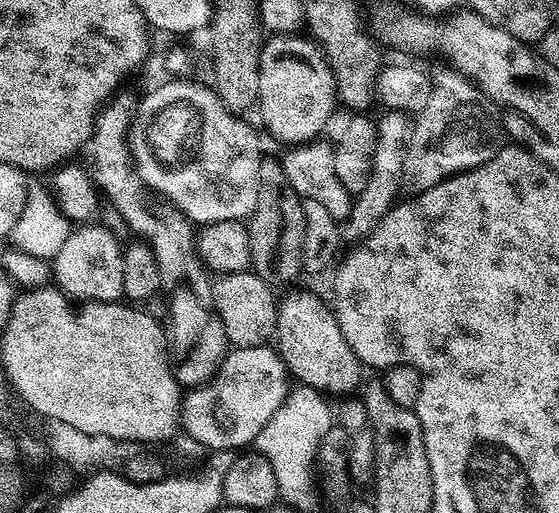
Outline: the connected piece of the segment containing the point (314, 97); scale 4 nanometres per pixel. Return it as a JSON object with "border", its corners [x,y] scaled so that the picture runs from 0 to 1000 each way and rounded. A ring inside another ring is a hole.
{"border":[[[533,66],[485,68],[470,84],[465,105],[458,218],[469,224],[467,248],[476,248],[510,285],[567,275],[601,224],[597,203],[605,195],[605,170],[597,164],[597,140],[571,88],[537,72]]]}

